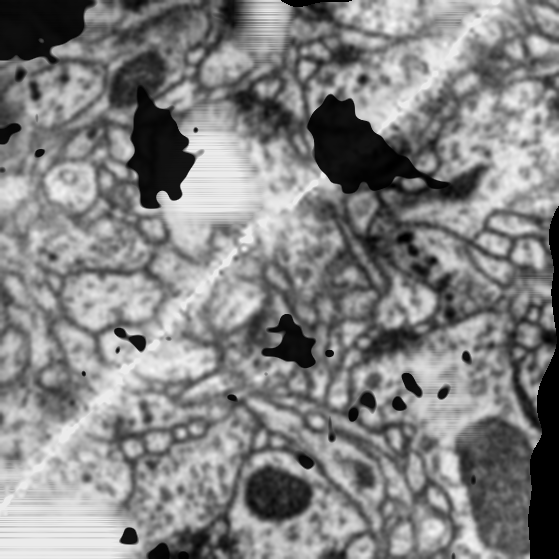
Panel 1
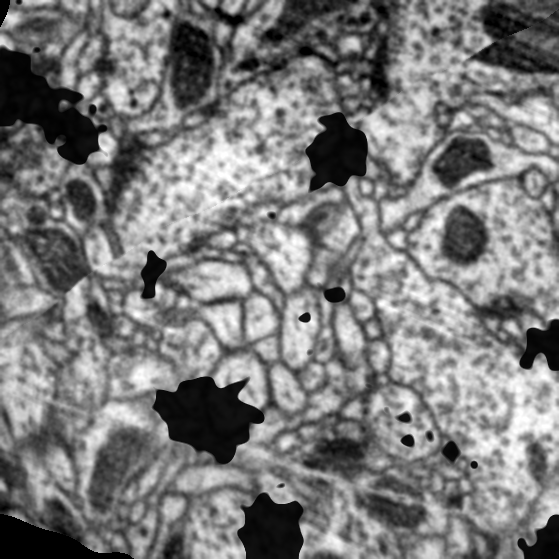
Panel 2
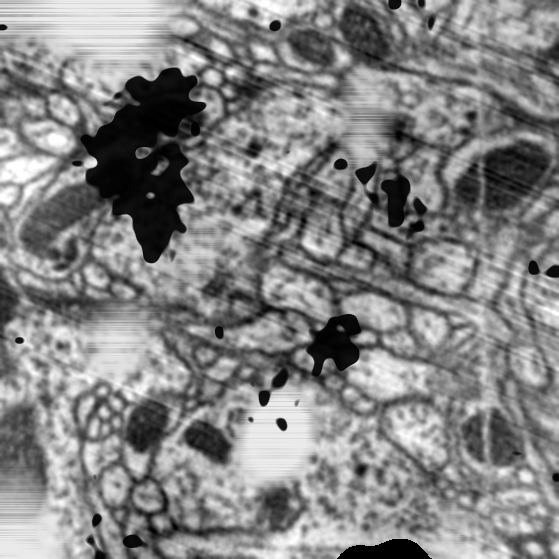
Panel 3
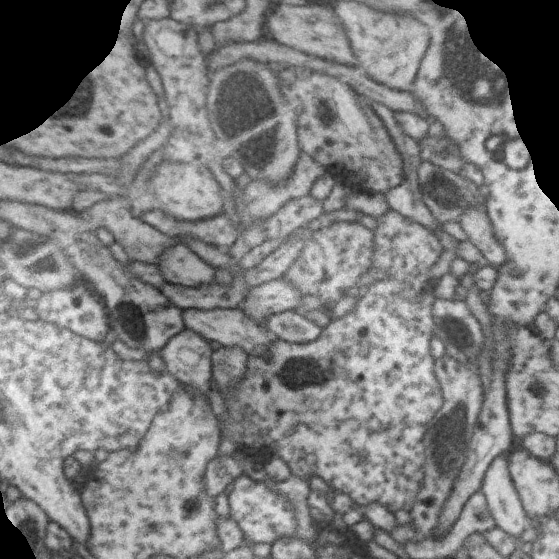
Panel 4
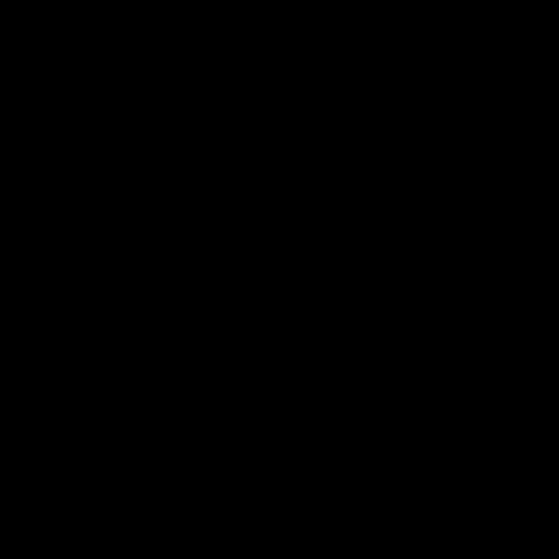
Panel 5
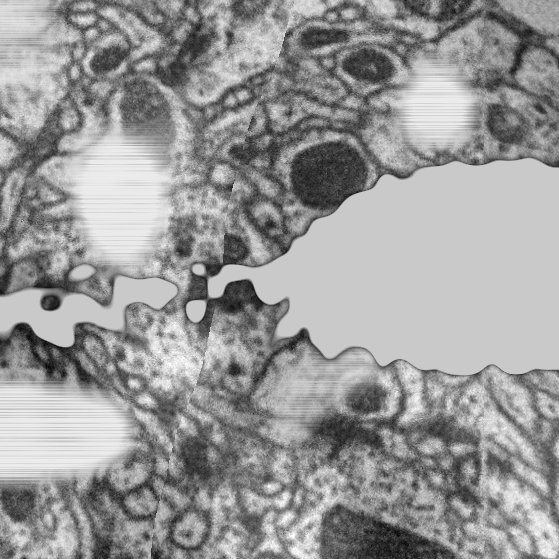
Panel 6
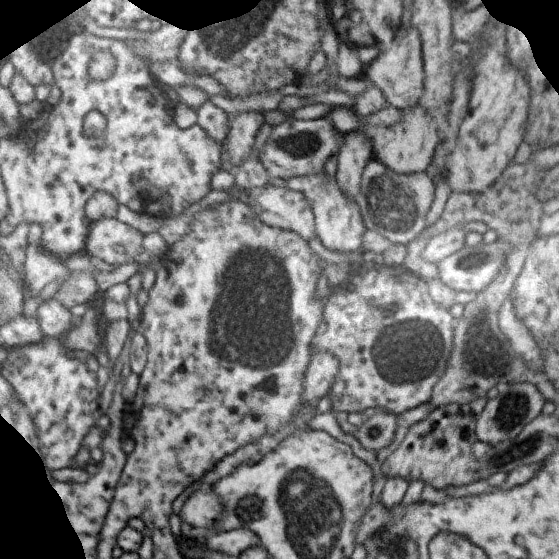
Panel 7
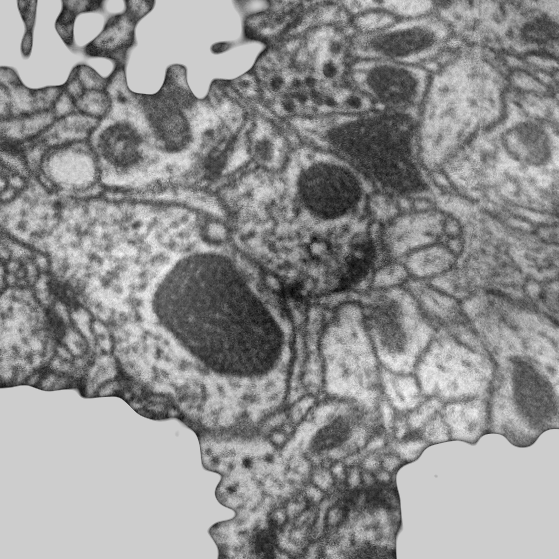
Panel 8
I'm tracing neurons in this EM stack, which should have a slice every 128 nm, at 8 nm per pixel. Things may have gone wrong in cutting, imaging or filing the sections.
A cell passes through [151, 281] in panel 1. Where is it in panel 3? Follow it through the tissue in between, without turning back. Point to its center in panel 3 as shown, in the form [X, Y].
[444, 267]

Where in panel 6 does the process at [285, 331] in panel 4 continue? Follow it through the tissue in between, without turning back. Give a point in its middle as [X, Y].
[266, 215]

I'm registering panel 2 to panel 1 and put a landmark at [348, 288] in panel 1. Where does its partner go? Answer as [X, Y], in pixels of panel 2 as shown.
[312, 102]

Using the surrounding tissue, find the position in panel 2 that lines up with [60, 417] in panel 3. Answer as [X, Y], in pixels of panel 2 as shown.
[474, 75]

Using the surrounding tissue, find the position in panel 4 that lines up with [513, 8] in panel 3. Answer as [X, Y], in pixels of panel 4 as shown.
[391, 12]

